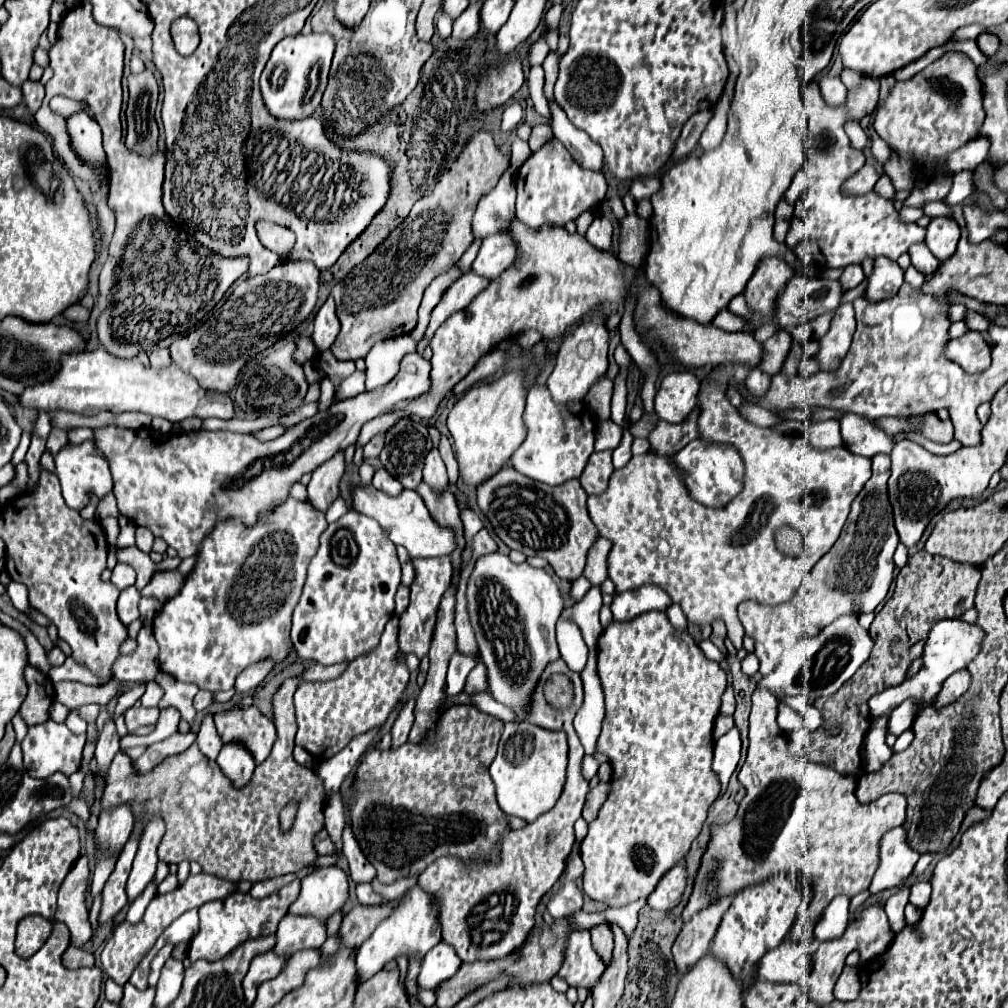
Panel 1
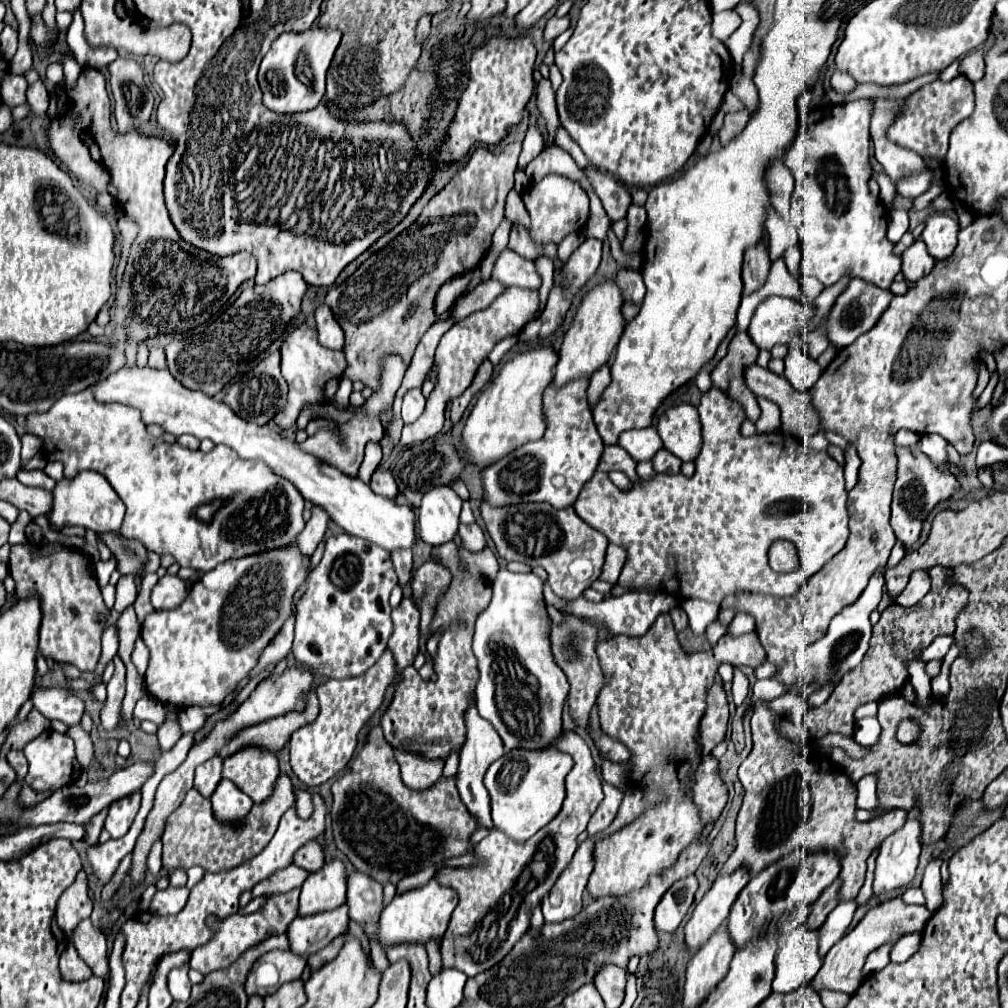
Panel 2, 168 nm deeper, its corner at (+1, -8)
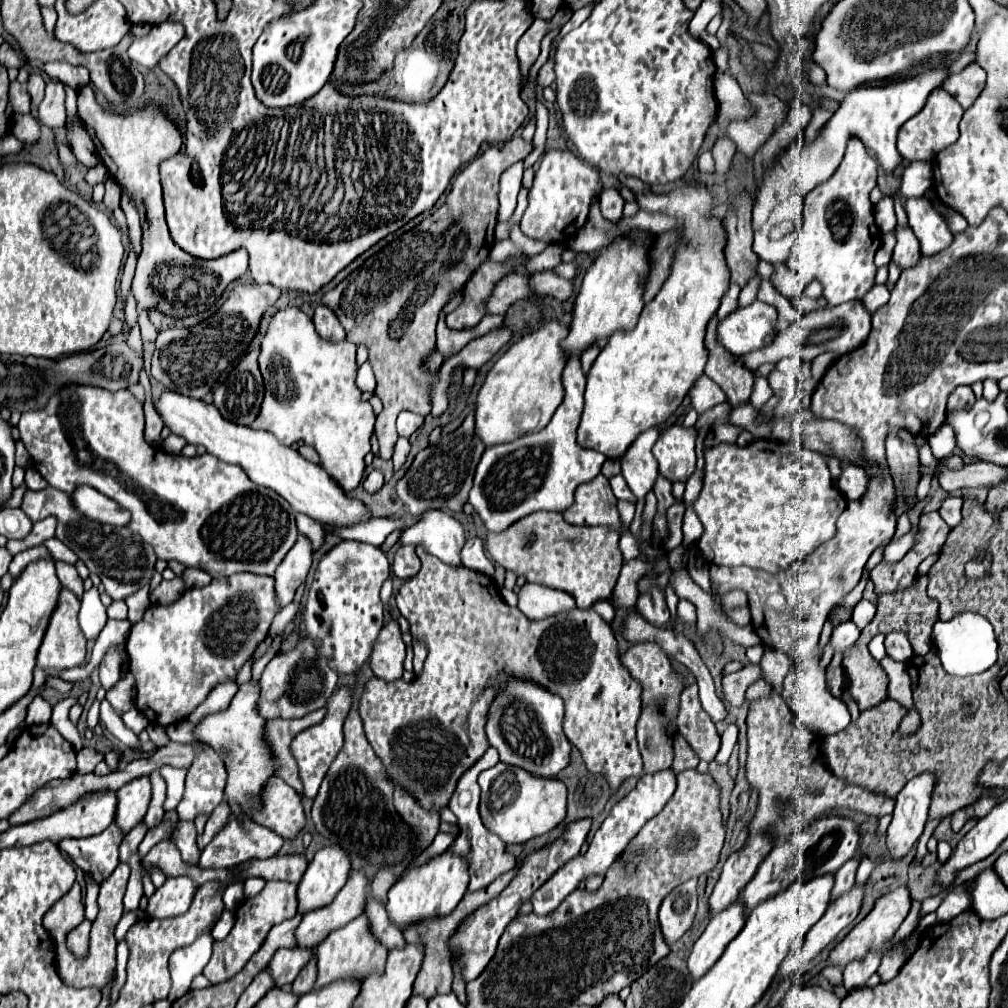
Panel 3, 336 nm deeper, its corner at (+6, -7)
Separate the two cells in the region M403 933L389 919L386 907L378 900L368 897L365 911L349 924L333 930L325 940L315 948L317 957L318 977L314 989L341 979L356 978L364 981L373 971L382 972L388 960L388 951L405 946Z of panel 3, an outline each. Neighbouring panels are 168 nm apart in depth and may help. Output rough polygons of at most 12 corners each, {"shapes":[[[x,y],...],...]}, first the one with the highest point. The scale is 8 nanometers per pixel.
{"shapes":[[[369,896],[364,914],[388,951],[405,946],[386,907]],[[361,914],[315,948],[314,989],[382,972],[388,949]]]}

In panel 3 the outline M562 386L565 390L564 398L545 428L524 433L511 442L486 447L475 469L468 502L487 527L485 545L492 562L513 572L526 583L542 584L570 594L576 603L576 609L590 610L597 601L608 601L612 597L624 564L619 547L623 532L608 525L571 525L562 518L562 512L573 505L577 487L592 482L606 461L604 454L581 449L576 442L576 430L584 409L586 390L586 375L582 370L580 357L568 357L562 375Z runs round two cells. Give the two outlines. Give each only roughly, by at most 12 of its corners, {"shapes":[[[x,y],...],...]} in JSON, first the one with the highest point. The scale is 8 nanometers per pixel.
{"shapes":[[[568,357],[545,428],[488,446],[468,502],[488,533],[562,513],[604,454],[576,430],[586,375]],[[539,511],[487,533],[492,562],[590,610],[622,531]]]}

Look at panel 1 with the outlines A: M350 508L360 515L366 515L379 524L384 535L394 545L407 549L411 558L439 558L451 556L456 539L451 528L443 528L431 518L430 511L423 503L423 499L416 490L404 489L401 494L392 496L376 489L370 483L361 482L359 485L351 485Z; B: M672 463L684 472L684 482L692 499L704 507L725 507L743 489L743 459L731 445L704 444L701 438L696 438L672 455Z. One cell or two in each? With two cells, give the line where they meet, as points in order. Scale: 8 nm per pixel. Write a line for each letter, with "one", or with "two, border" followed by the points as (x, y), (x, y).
A: one
B: one

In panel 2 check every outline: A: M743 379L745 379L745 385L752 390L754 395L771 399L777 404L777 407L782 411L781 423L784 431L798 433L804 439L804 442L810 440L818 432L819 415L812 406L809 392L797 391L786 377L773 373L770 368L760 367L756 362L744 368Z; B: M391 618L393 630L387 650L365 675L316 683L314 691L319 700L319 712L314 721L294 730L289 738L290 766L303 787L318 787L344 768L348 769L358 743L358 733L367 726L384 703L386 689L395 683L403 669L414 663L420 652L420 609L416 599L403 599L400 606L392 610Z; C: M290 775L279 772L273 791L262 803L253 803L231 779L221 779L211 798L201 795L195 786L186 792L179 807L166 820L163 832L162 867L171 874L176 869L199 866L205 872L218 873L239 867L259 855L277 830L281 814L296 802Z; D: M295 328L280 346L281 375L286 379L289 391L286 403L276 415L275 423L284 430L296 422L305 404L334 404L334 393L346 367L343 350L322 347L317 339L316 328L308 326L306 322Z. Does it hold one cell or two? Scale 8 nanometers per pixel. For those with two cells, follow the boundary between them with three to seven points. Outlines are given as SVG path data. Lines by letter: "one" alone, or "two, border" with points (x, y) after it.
A: one
B: two, border (387, 650), (393, 653), (399, 673)
C: two, border (211, 798), (210, 804), (214, 815), (223, 822), (237, 821), (249, 810), (253, 803)
D: one

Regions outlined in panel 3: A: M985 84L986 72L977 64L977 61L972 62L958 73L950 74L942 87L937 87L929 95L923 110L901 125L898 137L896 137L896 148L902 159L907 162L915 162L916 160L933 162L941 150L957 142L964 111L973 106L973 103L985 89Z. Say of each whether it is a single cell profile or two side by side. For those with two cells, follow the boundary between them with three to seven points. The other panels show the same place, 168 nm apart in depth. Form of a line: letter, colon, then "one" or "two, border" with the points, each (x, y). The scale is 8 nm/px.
A: two, border (942, 87), (956, 100), (963, 111)

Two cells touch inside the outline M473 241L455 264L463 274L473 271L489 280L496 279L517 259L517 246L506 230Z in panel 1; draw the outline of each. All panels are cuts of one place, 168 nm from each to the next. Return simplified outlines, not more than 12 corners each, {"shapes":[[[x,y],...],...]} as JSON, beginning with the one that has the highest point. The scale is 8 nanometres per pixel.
{"shapes":[[[506,230],[482,238],[471,271],[489,280],[517,259]],[[482,238],[471,243],[469,249],[455,264],[463,274],[471,271],[477,258]]]}

